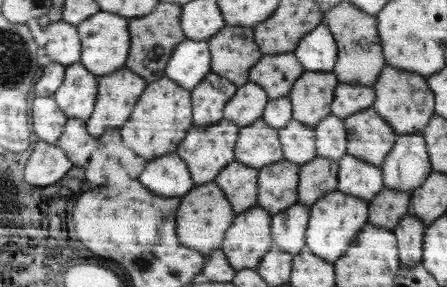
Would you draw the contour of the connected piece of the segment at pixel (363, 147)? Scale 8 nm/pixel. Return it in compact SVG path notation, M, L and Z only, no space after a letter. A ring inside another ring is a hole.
M373 108L346 117L343 123L347 132L346 153L381 167L398 139L392 126Z

